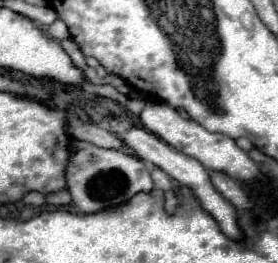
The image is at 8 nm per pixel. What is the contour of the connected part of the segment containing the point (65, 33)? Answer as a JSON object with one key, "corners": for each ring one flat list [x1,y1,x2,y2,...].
{"corners":[[57,19,50,27,48,30,50,36,53,38,61,41,64,39,68,39,70,37,69,31,65,23]]}

